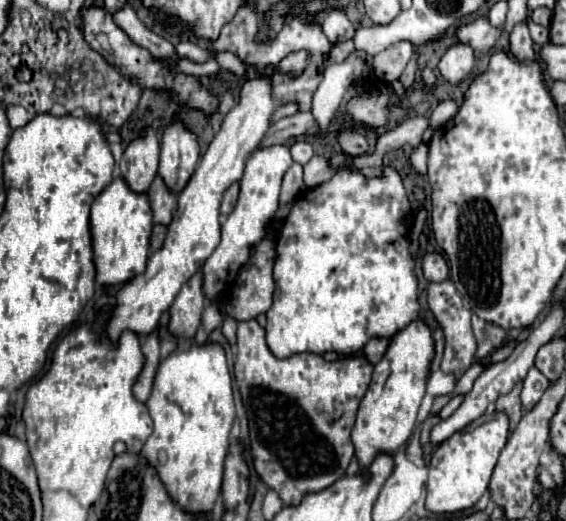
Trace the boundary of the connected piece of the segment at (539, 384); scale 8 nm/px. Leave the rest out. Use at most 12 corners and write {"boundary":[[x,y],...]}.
{"boundary":[[536,366],[528,370],[522,388],[524,408],[532,410],[550,380]]}

